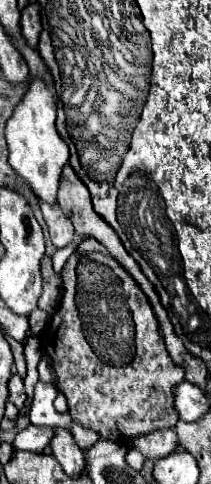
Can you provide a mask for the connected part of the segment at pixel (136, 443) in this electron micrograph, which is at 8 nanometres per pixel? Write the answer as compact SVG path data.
M162 429L156 433L140 435L132 441L132 447L138 449L150 461L162 459L176 449L176 431L174 429Z

